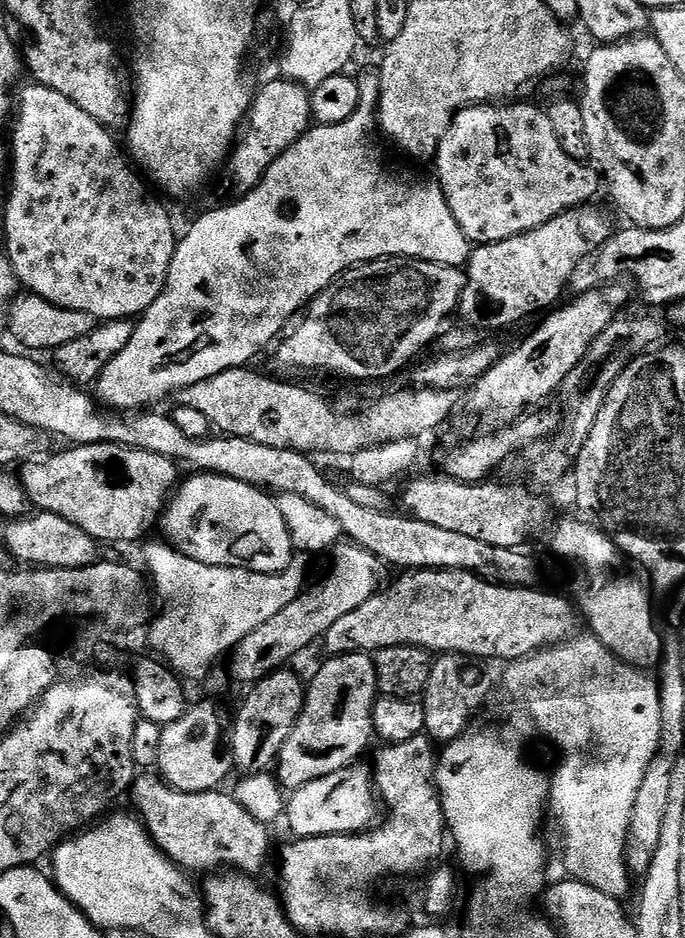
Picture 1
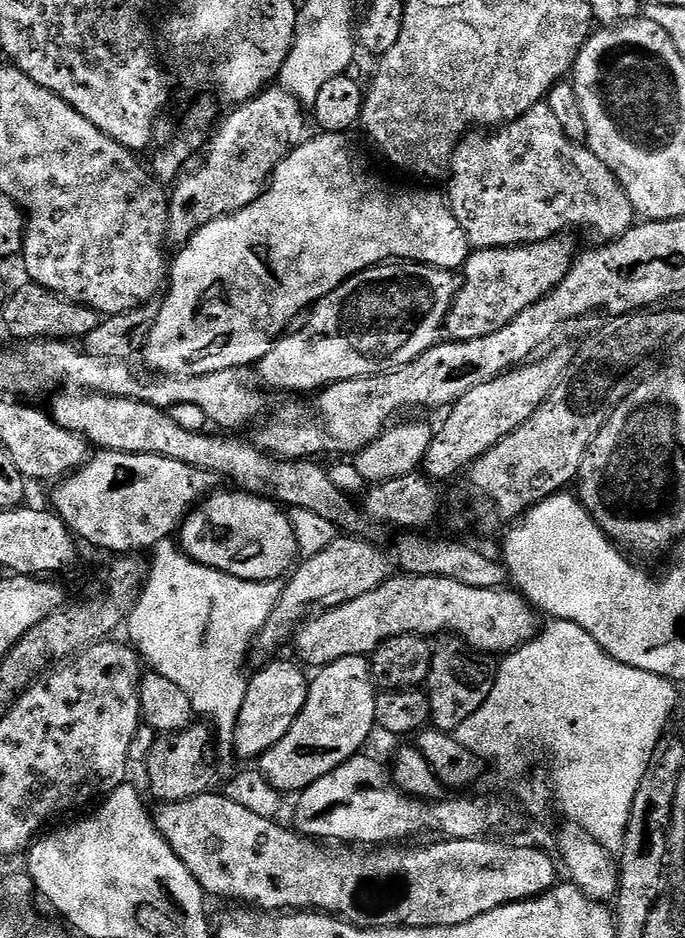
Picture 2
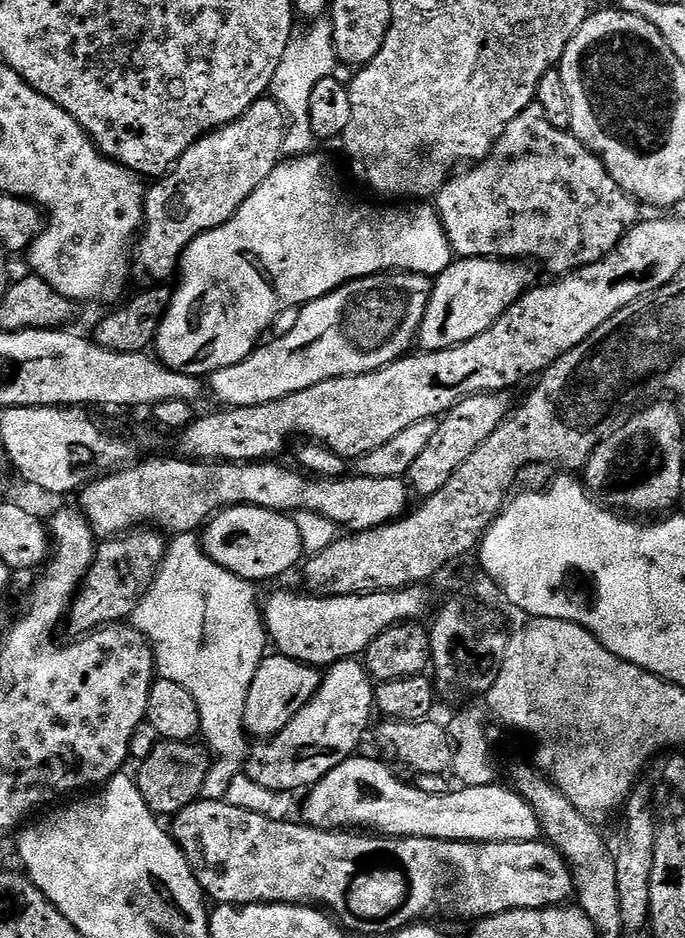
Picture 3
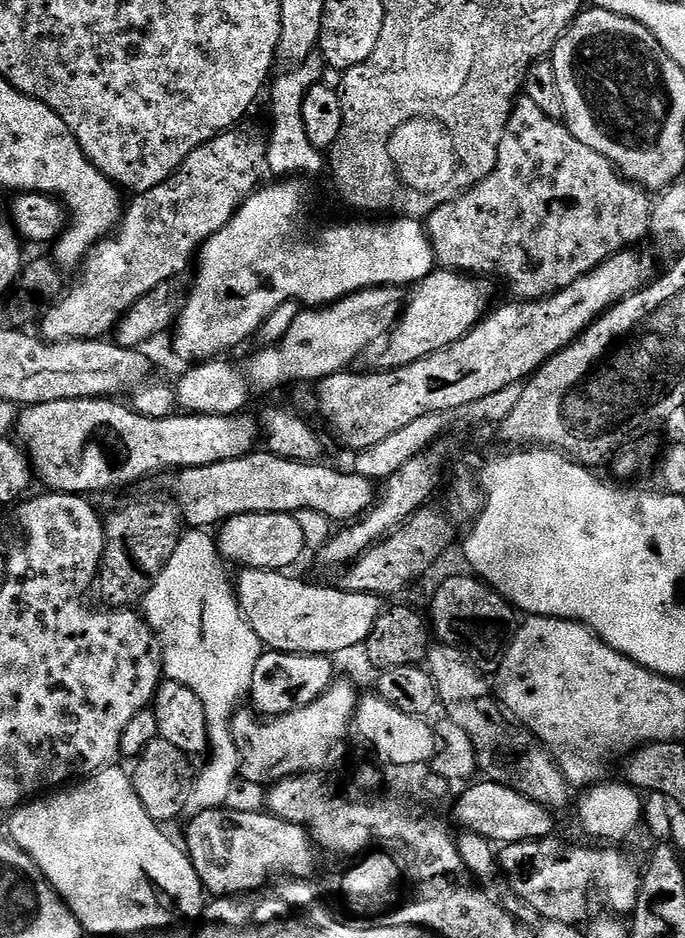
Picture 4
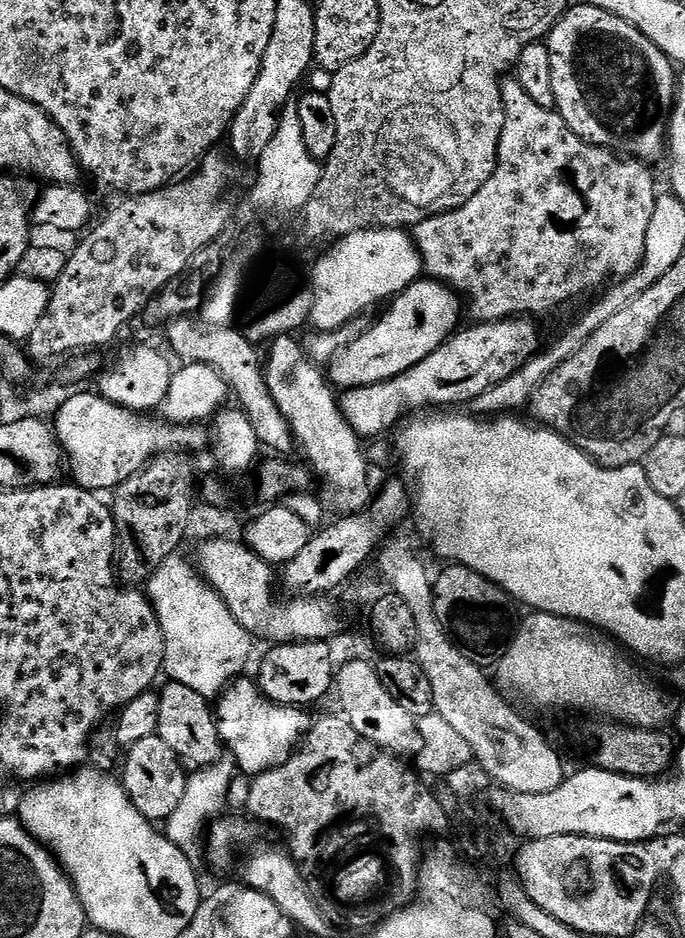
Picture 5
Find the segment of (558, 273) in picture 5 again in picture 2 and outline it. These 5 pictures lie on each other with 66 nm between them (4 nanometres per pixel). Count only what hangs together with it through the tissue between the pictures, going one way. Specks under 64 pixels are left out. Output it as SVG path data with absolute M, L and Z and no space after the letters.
M547 102L536 104L526 110L526 114L489 131L487 135L465 136L454 150L447 180L448 207L464 232L465 239L476 250L537 244L553 236L571 233L571 228L589 232L596 242L611 242L626 234L626 230L630 230L634 223L630 198L626 198L614 174L587 146L566 138Z

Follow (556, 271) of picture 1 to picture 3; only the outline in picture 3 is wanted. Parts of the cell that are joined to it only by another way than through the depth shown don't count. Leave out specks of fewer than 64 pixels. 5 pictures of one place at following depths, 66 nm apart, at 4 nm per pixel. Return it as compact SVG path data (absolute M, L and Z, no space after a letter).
M486 256L456 258L450 267L435 277L432 297L426 306L418 344L425 352L437 352L470 342L478 334L486 334L518 298L533 287L532 272L527 263L497 260Z

